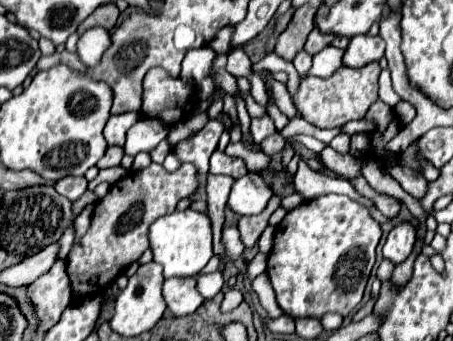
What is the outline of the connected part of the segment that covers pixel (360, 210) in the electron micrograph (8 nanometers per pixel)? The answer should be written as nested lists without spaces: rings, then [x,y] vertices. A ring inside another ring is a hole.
[[[325,194],[287,212],[277,226],[267,274],[279,308],[291,318],[321,318],[327,312],[347,316],[363,298],[375,264],[381,226],[371,210],[349,196]]]

